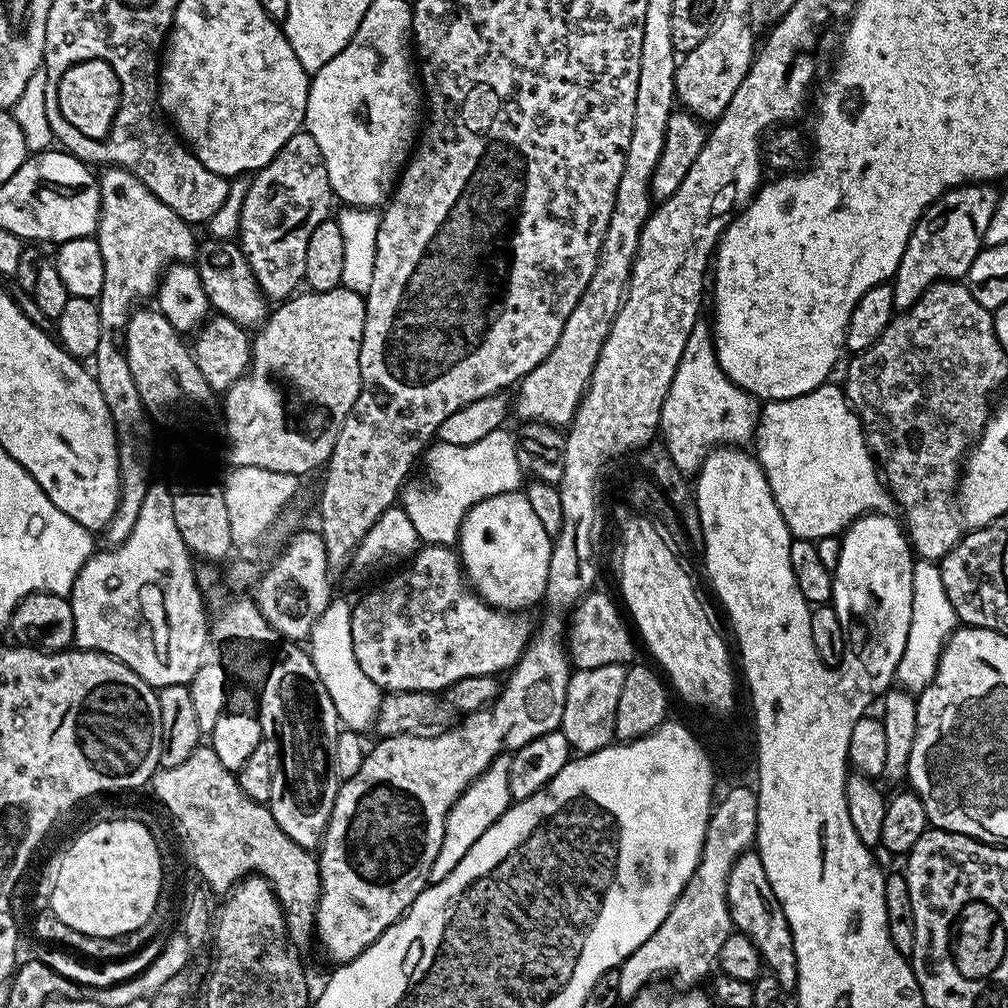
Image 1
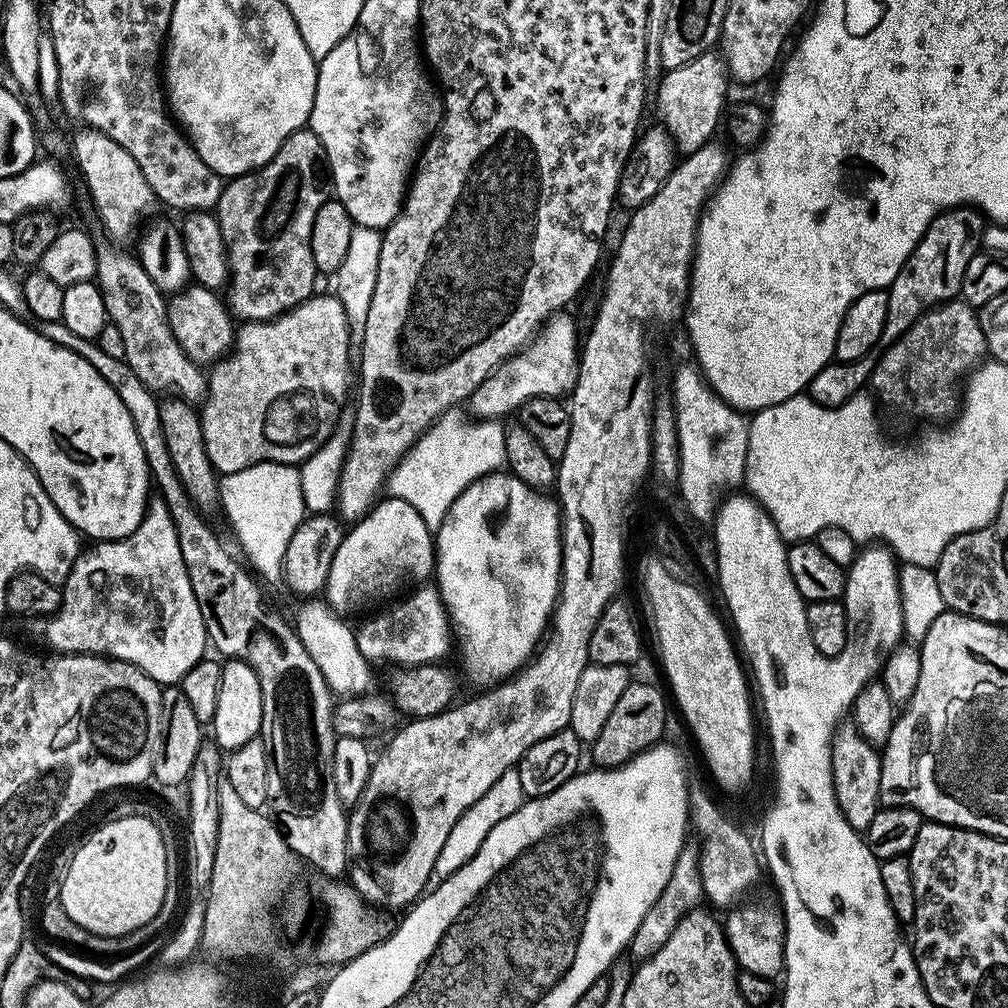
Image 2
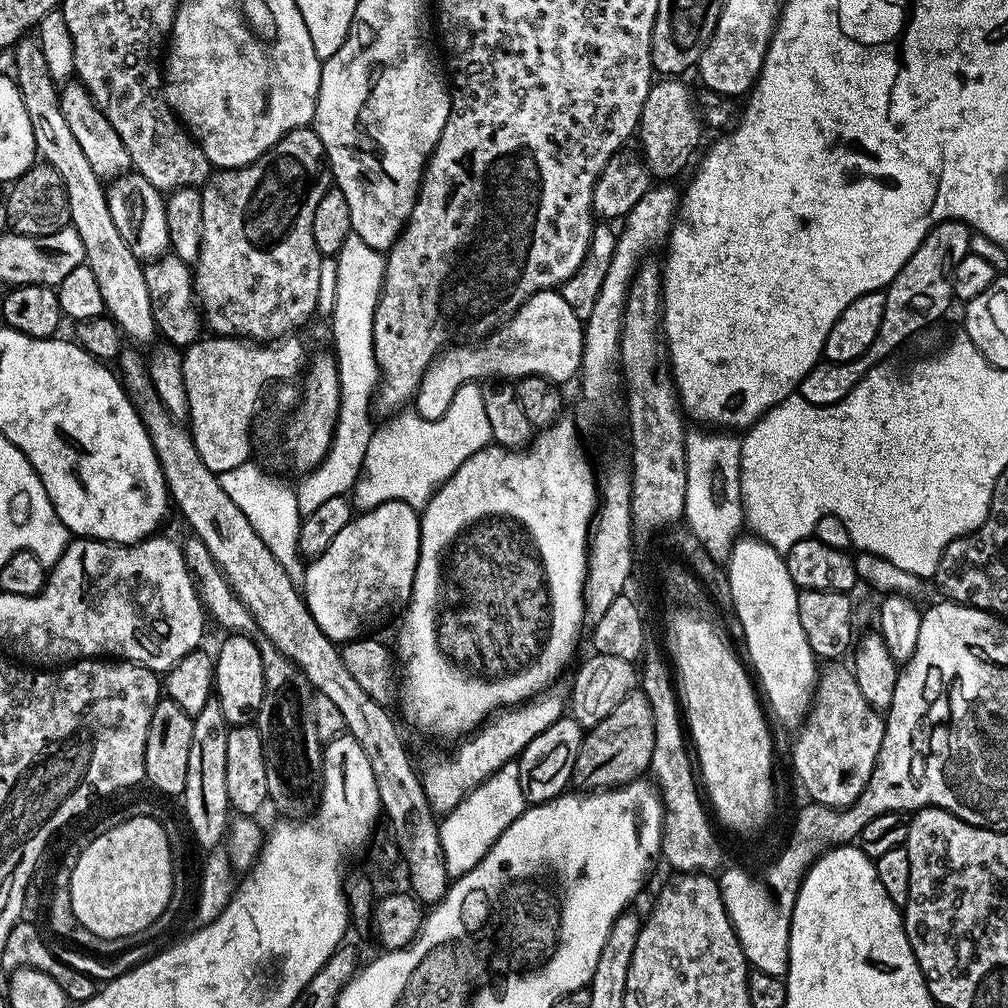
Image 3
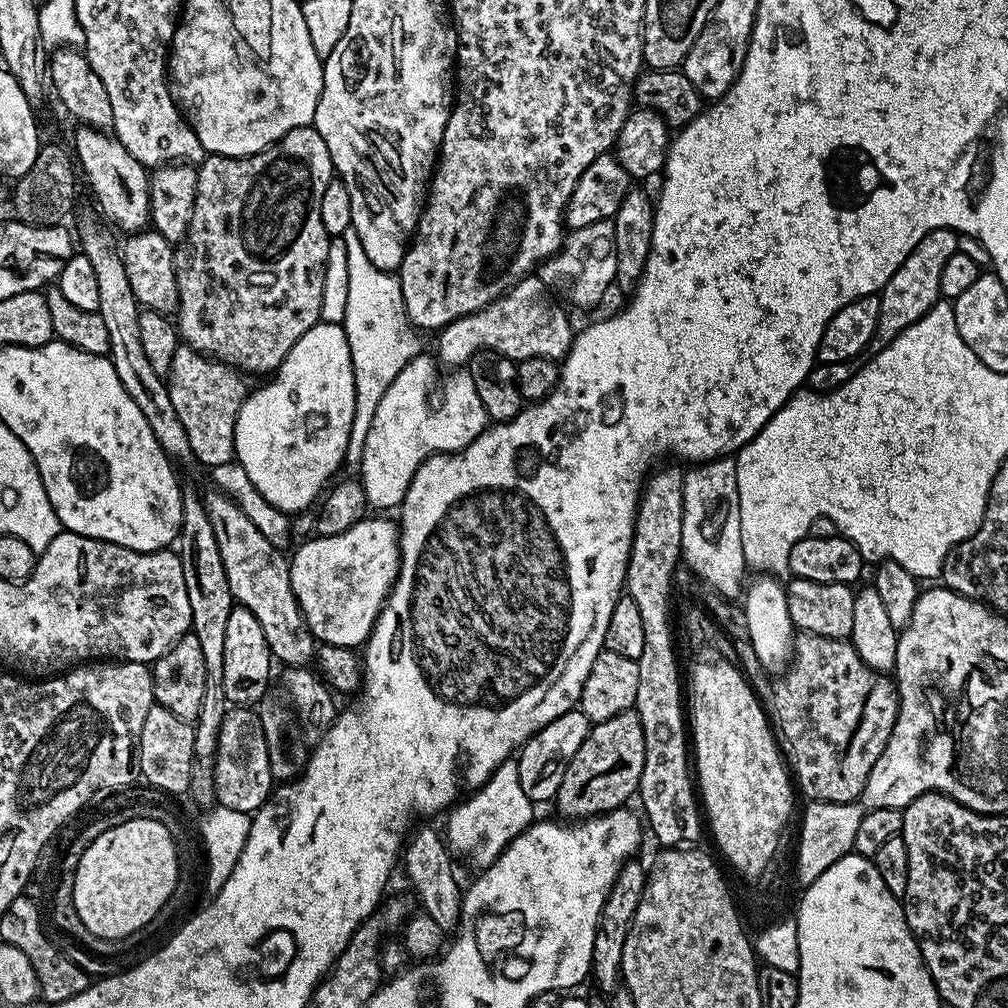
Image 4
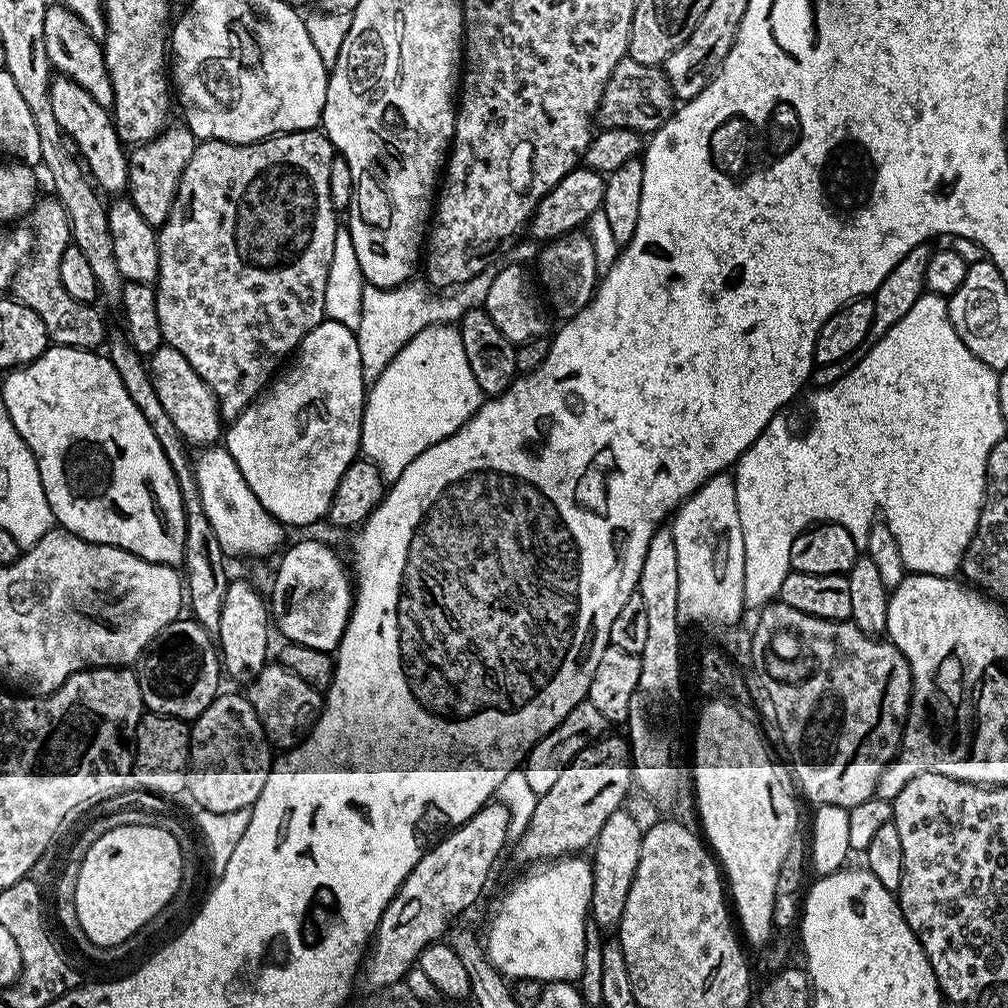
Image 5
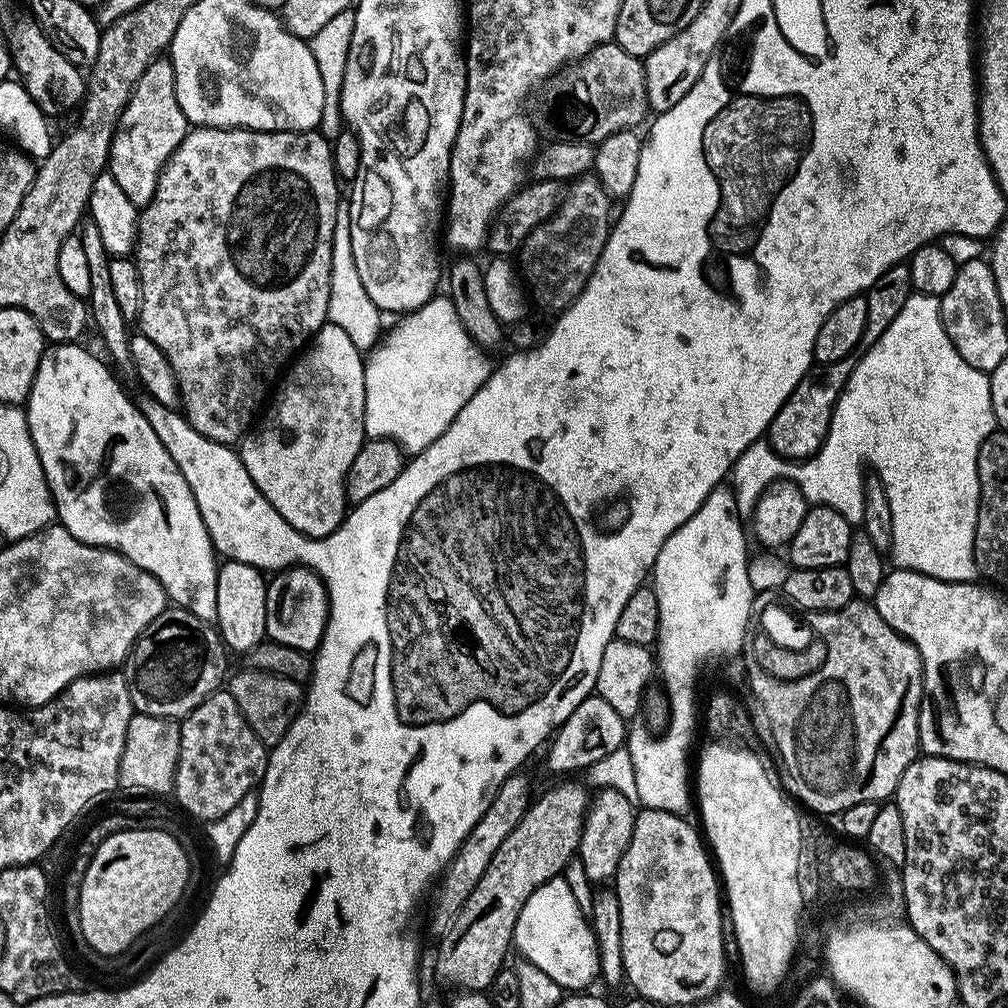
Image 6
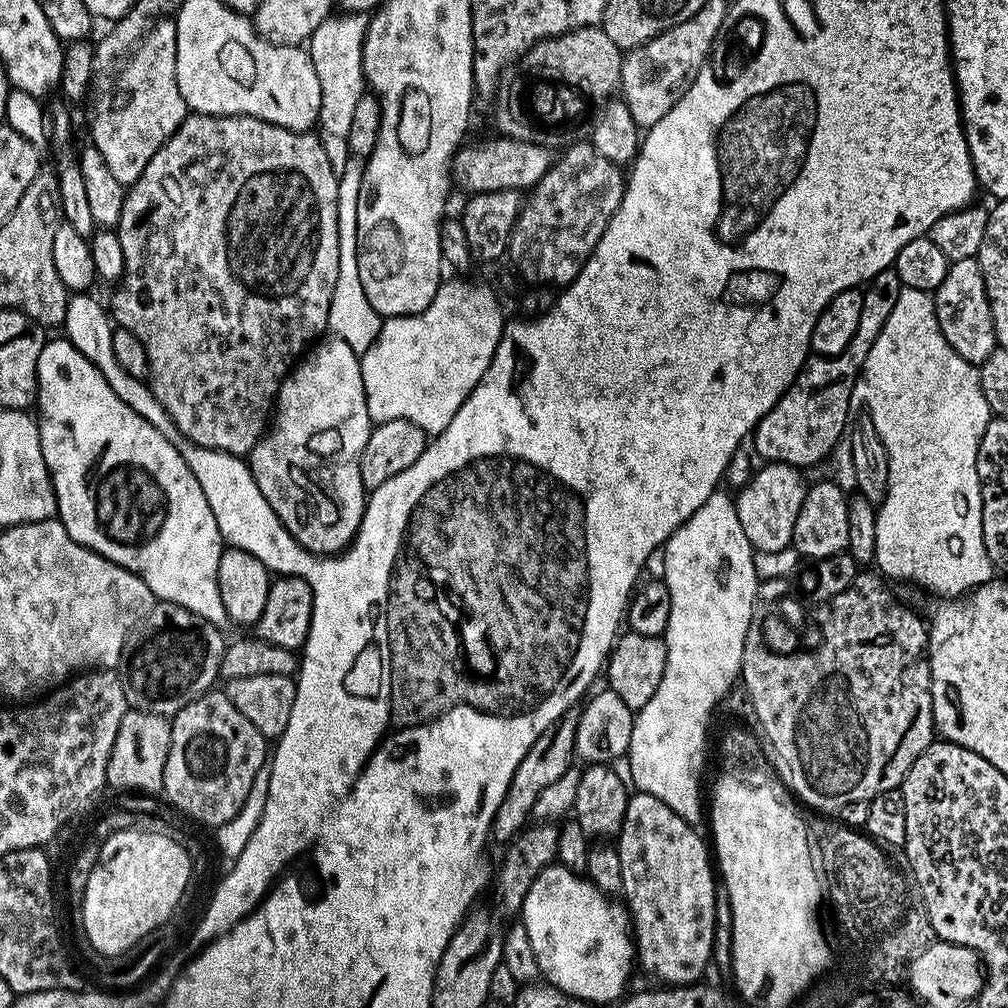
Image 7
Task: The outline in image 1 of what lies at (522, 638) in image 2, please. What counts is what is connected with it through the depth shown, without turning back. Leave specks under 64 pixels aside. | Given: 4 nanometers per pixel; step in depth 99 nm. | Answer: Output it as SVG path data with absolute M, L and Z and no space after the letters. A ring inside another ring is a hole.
M520 490L503 492L497 496L486 498L473 508L468 509L460 527L458 559L467 583L473 589L476 587L480 591L485 605L505 610L521 610L520 608L528 608L531 604L536 604L539 600L541 603L545 599L544 591L548 585L553 543L553 537L548 536L546 530L542 528L542 524L532 511L525 493Z

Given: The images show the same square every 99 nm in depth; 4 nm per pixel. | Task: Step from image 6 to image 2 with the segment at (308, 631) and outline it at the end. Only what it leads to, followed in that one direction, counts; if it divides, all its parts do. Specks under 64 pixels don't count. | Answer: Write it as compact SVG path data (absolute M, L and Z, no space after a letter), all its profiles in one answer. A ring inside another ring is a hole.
M384 498L362 519L355 521L345 531L342 542L338 546L338 554L334 554L334 562L330 562L330 574L326 578L322 596L329 608L333 608L335 612L341 614L360 612L363 608L373 607L372 609L375 609L377 606L391 601L397 594L403 593L413 586L423 585L427 581L424 579L427 576L429 579L433 575L435 567L434 532L433 529L426 526L426 522L422 522L422 514L418 514L418 510L414 510L414 506L410 506L410 502Z

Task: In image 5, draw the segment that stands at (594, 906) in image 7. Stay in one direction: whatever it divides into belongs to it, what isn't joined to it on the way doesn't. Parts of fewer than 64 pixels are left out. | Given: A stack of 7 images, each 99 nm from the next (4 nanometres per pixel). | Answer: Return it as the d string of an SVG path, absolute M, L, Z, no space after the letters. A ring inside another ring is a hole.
M572 854L545 867L541 876L528 876L508 892L500 904L486 936L486 959L505 978L539 982L576 982L584 972L584 943L590 929L592 906L592 866L587 859Z

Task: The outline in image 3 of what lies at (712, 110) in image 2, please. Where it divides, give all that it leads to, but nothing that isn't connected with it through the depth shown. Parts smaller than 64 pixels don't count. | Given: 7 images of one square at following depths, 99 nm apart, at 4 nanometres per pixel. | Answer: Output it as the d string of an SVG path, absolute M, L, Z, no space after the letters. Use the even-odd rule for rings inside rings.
M660 78L653 83L642 106L638 140L649 175L660 182L670 182L685 168L700 142L702 117L694 92L680 78Z

